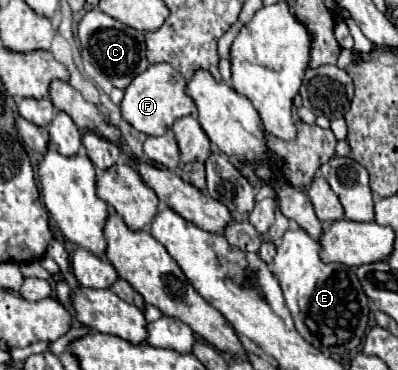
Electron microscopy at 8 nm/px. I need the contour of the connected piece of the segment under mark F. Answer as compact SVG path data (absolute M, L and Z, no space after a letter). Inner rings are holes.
M166 62L152 64L152 66L148 66L146 72L138 74L126 88L120 108L122 108L122 118L146 136L160 136L178 118L196 112L196 104L192 102L192 98L186 92L184 76L176 68L168 66Z

